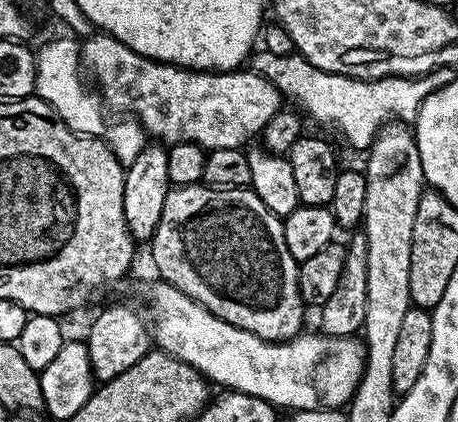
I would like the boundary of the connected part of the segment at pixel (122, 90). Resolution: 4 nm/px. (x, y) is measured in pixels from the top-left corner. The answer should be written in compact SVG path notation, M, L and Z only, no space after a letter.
M103 34L102 38L102 91L100 95L107 104L115 103L118 107L127 107L131 111L131 116L136 117L137 122L141 123L147 136L153 137L155 140L161 141L166 145L173 145L176 143L196 143L203 149L217 149L219 147L237 147L243 146L242 142L245 141L249 135L256 136L263 130L263 127L269 122L275 114L280 110L280 92L273 83L267 81L263 76L255 73L250 69L238 69L233 73L207 73L205 71L192 71L184 67L175 67L173 63L160 63L152 59L146 58L144 55L136 54L132 48L123 45L120 40L114 38L113 35Z

